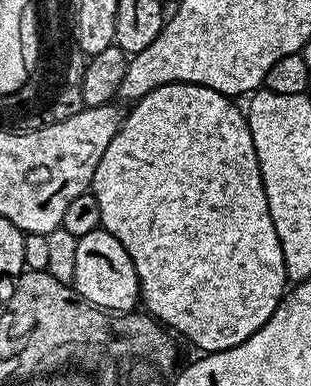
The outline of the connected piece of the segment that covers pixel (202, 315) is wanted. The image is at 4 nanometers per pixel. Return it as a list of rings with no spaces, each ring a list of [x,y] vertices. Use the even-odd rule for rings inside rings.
[[[172,83],[156,87],[156,91],[148,91],[148,95],[133,102],[131,109],[134,110],[123,116],[120,131],[114,136],[112,143],[108,143],[108,151],[104,151],[104,159],[100,159],[92,182],[96,203],[100,203],[101,228],[107,229],[124,247],[124,251],[128,251],[136,267],[140,301],[143,306],[146,304],[145,312],[157,318],[166,329],[175,334],[183,333],[196,348],[202,349],[198,351],[203,354],[219,353],[248,340],[257,329],[264,327],[264,323],[276,311],[288,289],[284,251],[272,223],[256,147],[252,143],[252,131],[249,130],[247,114],[234,105],[237,104],[231,98],[203,85]]]

